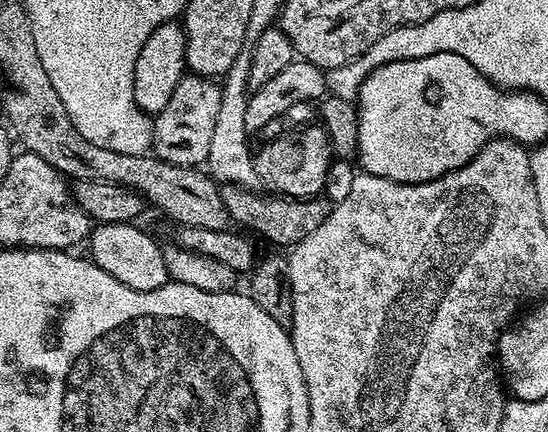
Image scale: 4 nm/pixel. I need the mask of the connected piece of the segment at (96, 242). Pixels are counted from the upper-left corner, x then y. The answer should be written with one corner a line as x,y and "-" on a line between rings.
104,223
95,226
91,235
86,240
86,248
92,254
91,262
106,273
119,281
120,284
132,288
136,292
149,292
158,289
169,282
168,270
165,267
165,257
163,246
159,246
155,239
150,237
144,230
136,227
137,224
126,223

